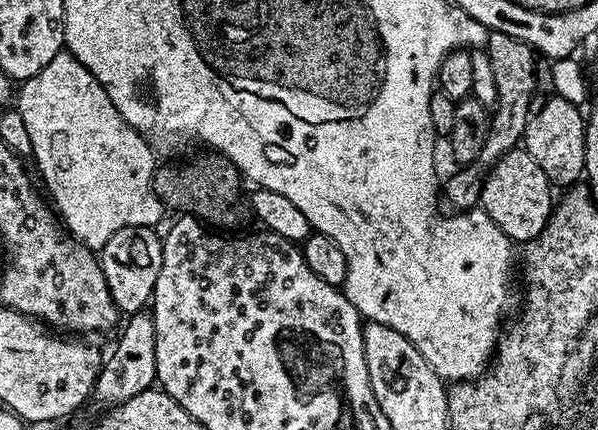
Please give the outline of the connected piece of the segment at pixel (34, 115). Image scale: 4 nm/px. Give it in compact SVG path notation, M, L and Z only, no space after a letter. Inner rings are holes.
M61 50L54 58L50 58L50 62L46 62L46 66L42 66L42 70L38 74L34 74L30 79L23 81L19 85L18 100L19 96L20 104L18 104L18 111L22 114L22 122L26 122L26 130L30 133L31 159L33 161L36 160L37 166L40 167L41 177L39 176L39 179L42 181L42 184L42 179L44 179L45 185L43 184L43 187L46 189L46 192L46 187L48 187L49 193L47 192L47 195L50 197L63 227L67 229L73 240L83 244L85 248L99 250L103 248L104 243L110 238L110 234L114 234L126 226L159 225L162 205L160 199L152 191L152 174L158 167L158 161L152 157L153 145L124 121L122 114L118 114L114 102L110 102L110 98L106 94L106 90L98 82L98 78L94 78L94 74L90 74L90 70L86 70L86 66L82 66L82 62L78 62L78 58L74 58L66 50Z

